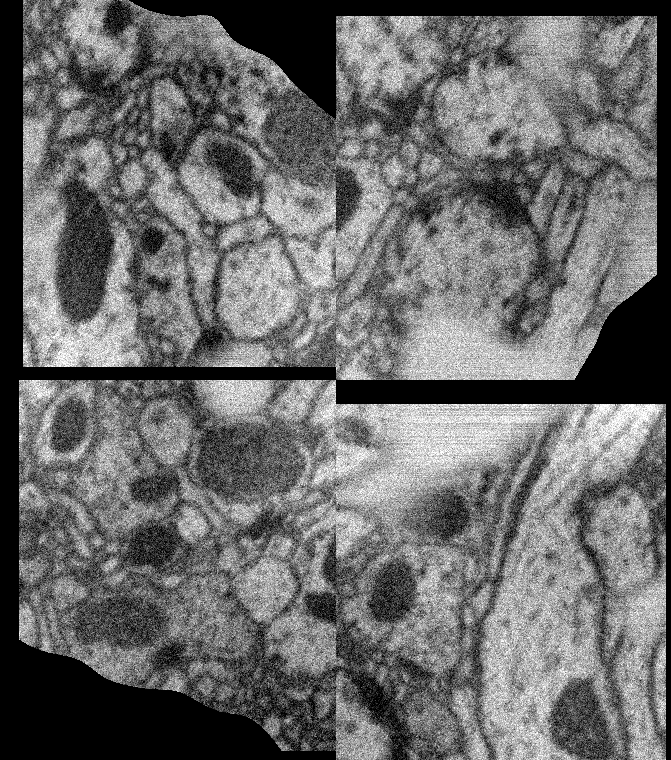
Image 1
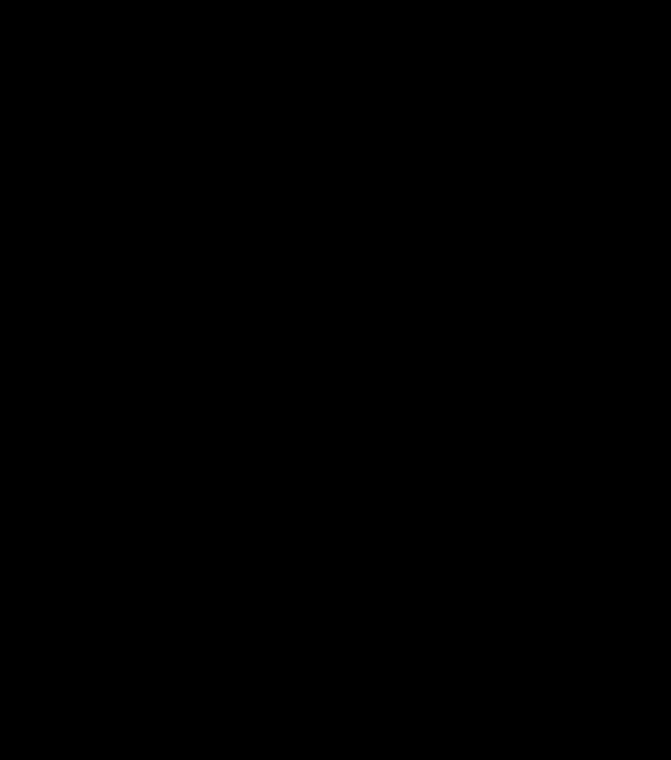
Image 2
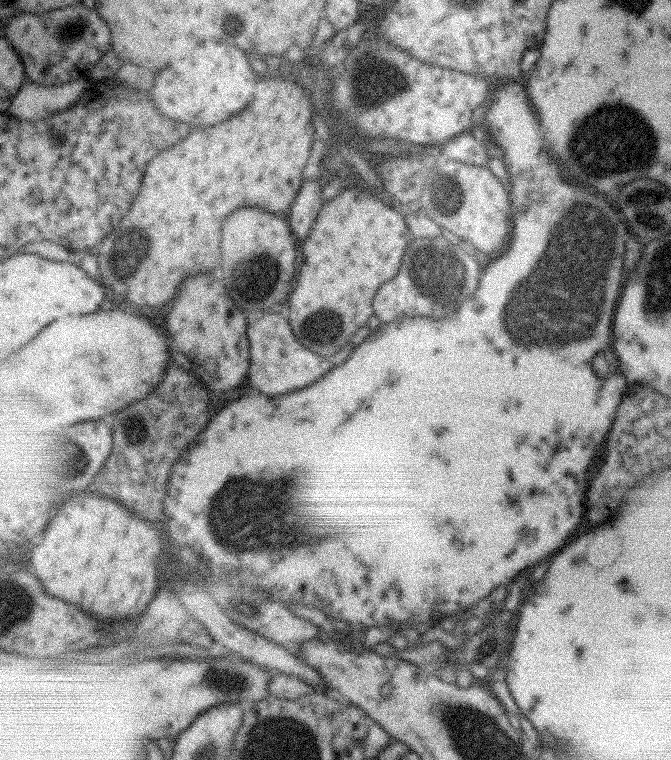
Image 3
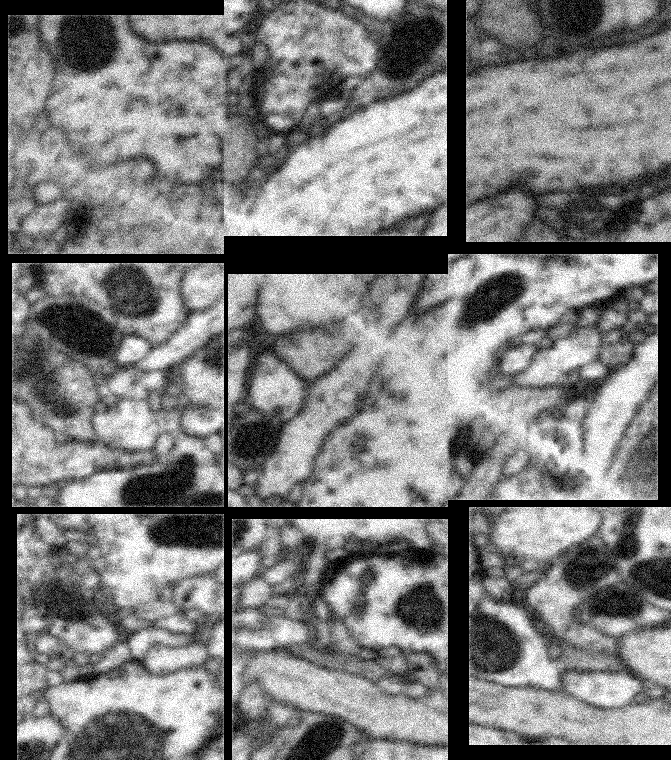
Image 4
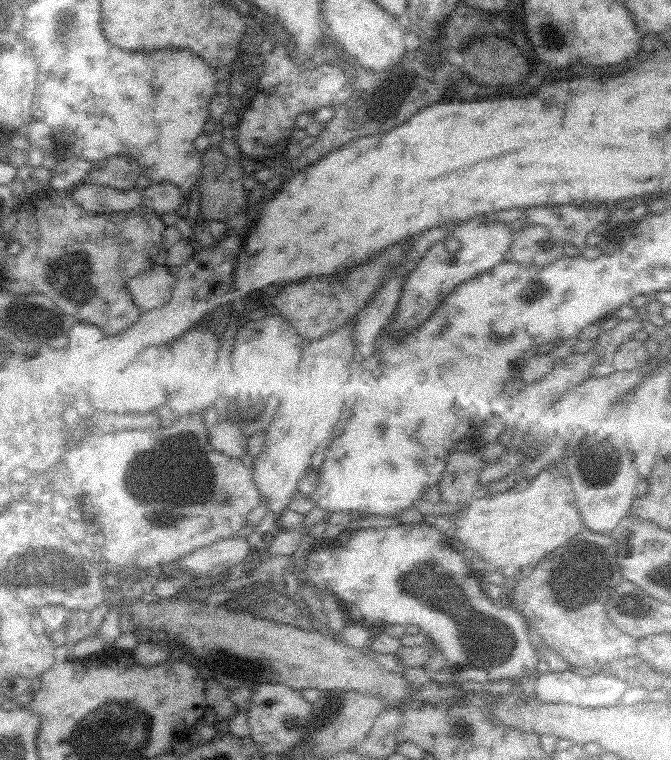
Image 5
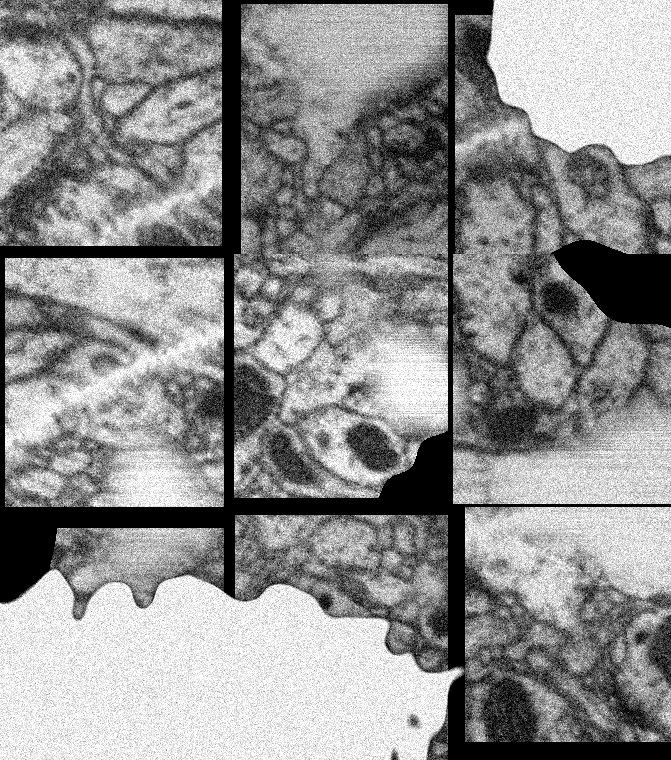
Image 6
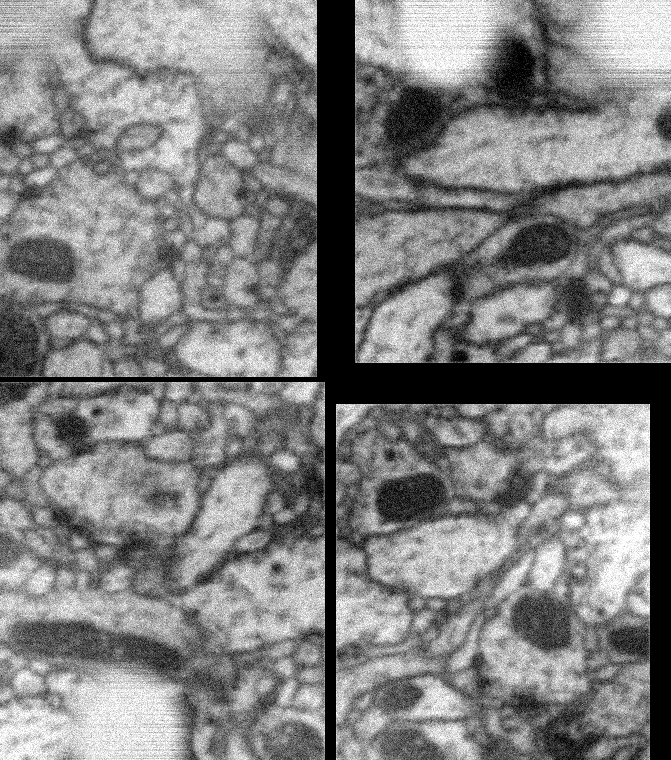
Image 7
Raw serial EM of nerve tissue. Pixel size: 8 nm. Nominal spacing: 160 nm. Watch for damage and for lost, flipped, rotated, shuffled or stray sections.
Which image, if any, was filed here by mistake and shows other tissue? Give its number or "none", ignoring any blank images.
3

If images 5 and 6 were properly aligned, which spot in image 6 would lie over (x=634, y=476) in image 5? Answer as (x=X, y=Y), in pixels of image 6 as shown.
(x=329, y=330)

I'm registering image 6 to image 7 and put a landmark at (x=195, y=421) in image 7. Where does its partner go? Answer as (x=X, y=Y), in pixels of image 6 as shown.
(x=426, y=622)

